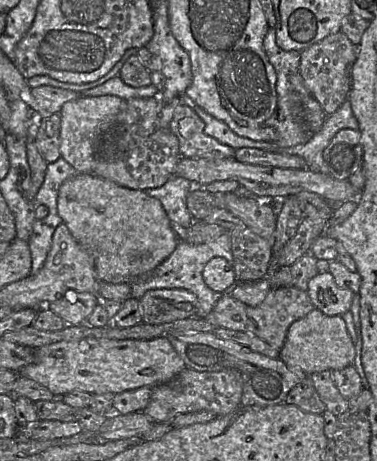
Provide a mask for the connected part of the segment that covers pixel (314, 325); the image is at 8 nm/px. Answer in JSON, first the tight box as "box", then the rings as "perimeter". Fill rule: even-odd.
{"box":[279,308,355,375],"perimeter":[[[316,308],[291,325],[279,355],[279,359],[286,365],[300,369],[307,375],[343,369],[353,365],[354,358],[355,344],[352,343],[343,318],[327,316]]]}

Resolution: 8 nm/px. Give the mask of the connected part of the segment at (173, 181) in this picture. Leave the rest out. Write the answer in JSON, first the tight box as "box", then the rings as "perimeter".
{"box":[144,175,196,231],"perimeter":[[[173,175],[161,187],[144,191],[147,195],[157,198],[161,202],[172,227],[176,231],[176,229],[184,229],[196,221],[186,205],[187,195],[195,188],[193,182]]]}

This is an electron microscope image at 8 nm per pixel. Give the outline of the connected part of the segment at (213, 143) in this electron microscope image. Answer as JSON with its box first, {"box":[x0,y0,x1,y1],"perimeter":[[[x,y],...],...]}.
{"box":[170,100,235,159],"perimeter":[[[189,100],[180,104],[170,122],[172,133],[178,138],[179,150],[183,158],[229,159],[235,149],[220,143],[204,133],[205,124],[194,110]]]}

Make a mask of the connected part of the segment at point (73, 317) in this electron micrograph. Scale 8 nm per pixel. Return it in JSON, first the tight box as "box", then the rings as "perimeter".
{"box":[44,290,101,326],"perimeter":[[[68,290],[63,297],[44,308],[58,315],[66,325],[76,326],[86,323],[95,306],[101,302],[98,294]]]}

